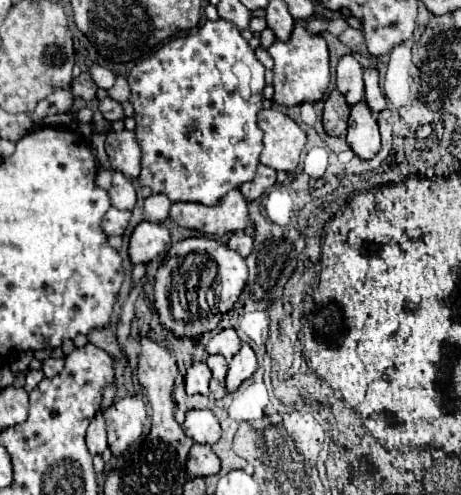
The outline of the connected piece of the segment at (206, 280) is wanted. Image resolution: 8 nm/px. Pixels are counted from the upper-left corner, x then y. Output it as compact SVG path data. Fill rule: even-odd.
M188 237L178 243L174 243L162 261L162 265L156 271L154 281L154 307L158 313L158 321L164 329L174 333L178 339L196 339L206 331L212 331L218 327L222 317L232 309L232 305L238 301L244 285L248 279L248 269L244 259L228 249L224 243L208 237Z

